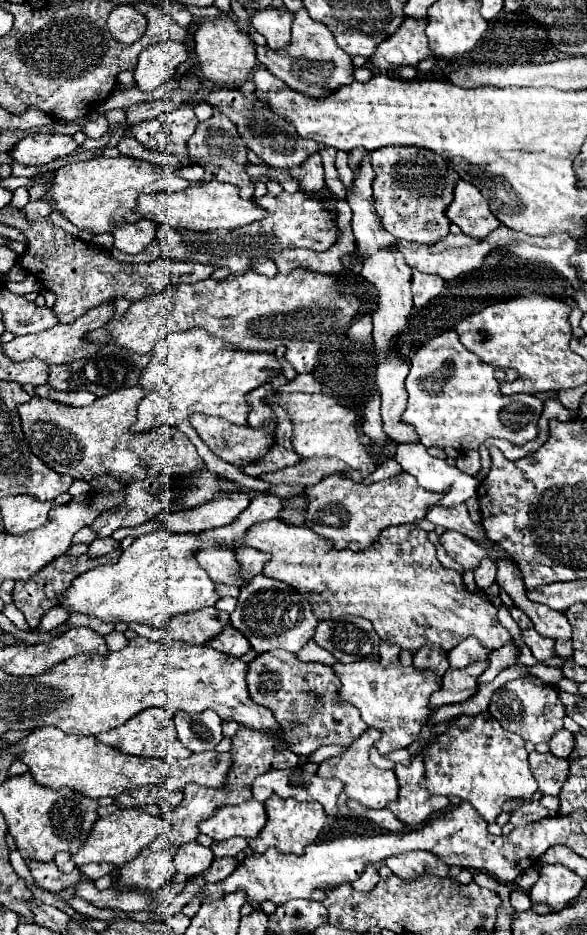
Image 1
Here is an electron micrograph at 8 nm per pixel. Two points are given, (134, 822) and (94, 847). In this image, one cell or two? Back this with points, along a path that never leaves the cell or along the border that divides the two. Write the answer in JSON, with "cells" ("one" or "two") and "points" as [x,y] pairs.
{"cells":"one","points":[[128,821]]}

